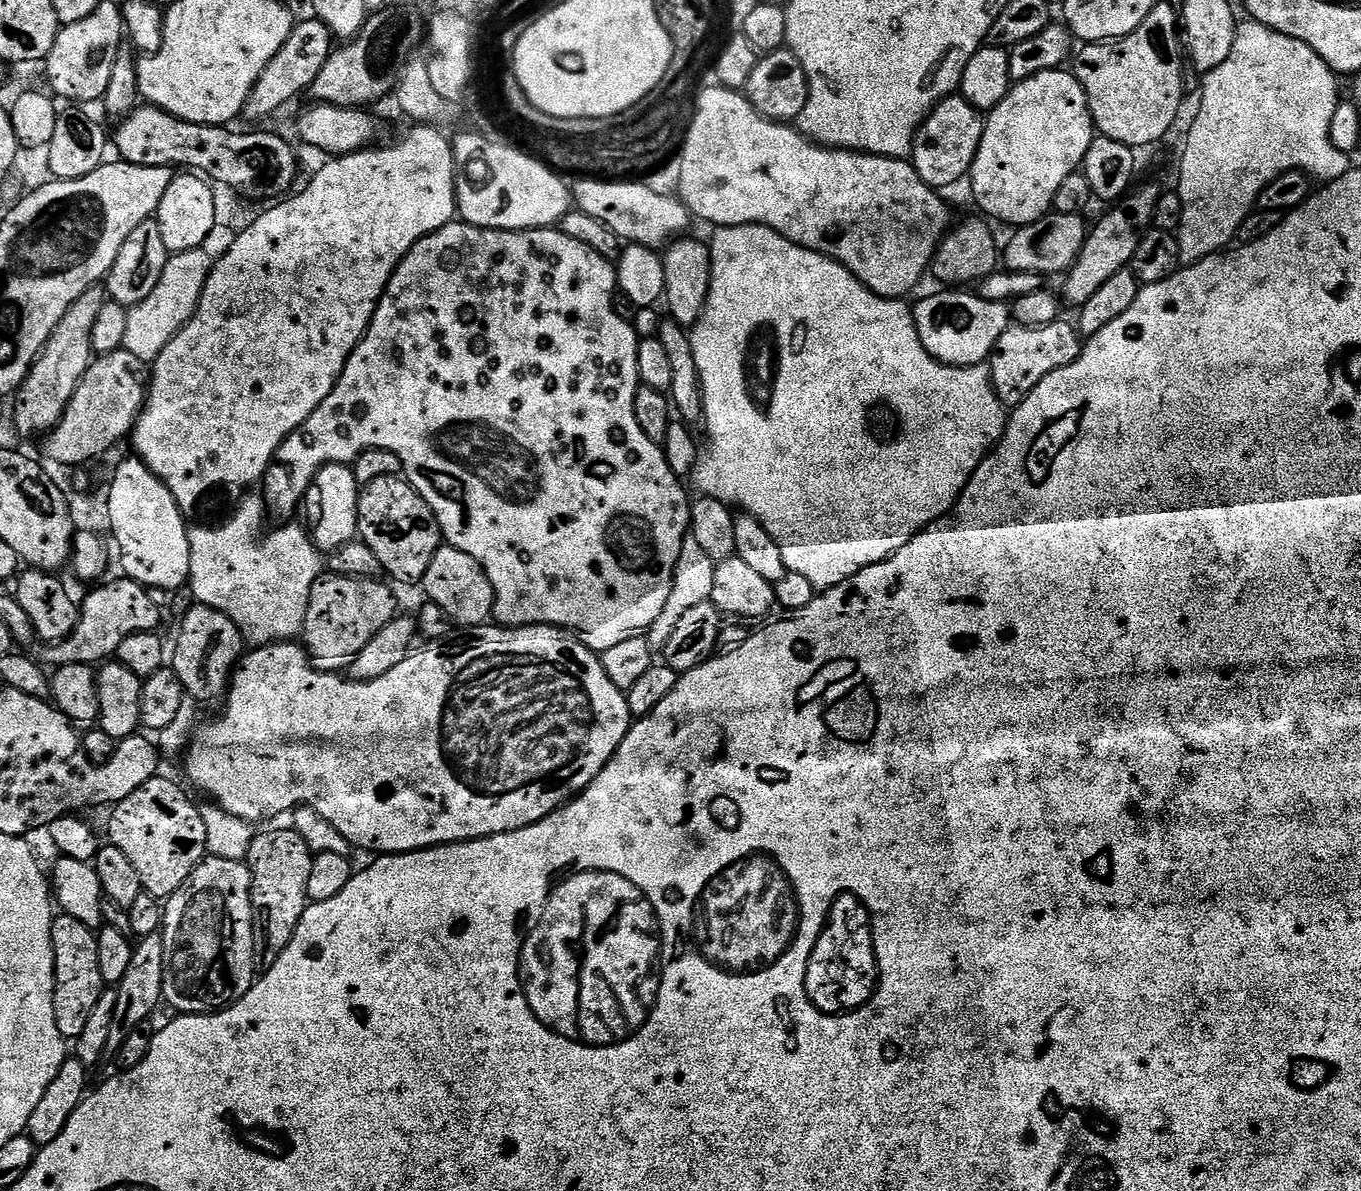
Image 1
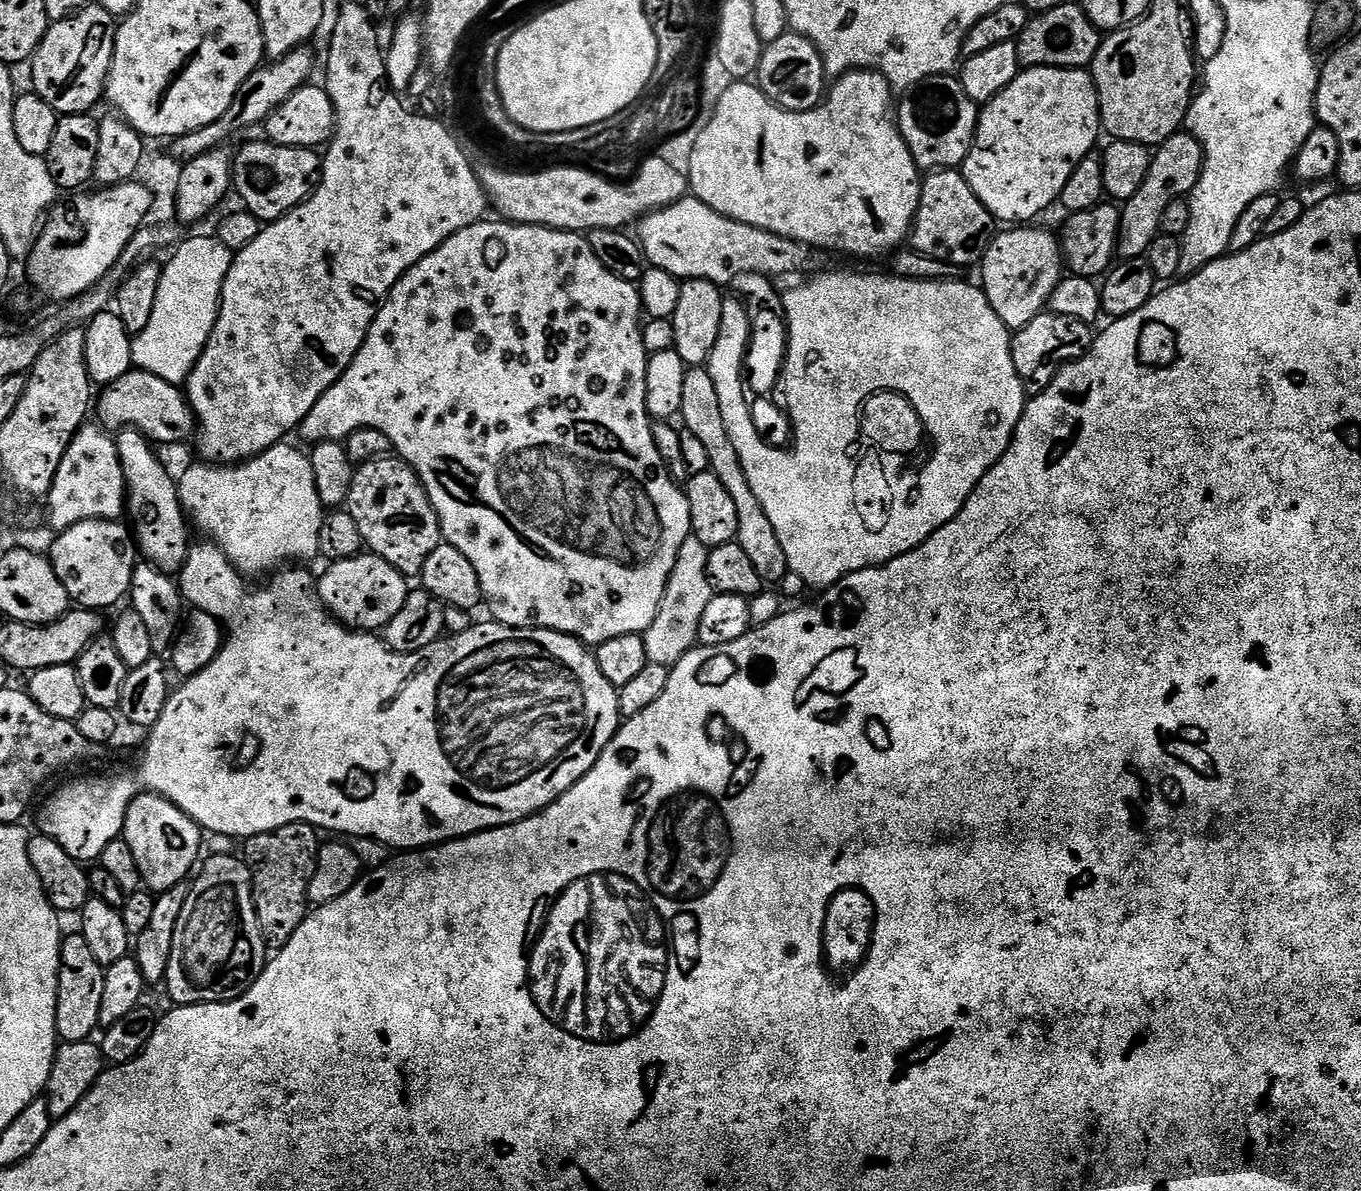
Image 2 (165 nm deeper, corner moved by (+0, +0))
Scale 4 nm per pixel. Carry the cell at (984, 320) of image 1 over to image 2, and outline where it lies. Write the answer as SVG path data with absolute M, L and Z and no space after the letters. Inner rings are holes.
M1016 226L1011 230L1004 230L1008 232L1001 231L992 241L991 251L994 256L996 252L996 296L994 292L996 313L1010 330L1024 328L1048 308L1048 299L1052 297L1066 272L1066 261L1062 255L1062 244L1057 233L1055 236L1044 228L1032 227L1036 226Z

